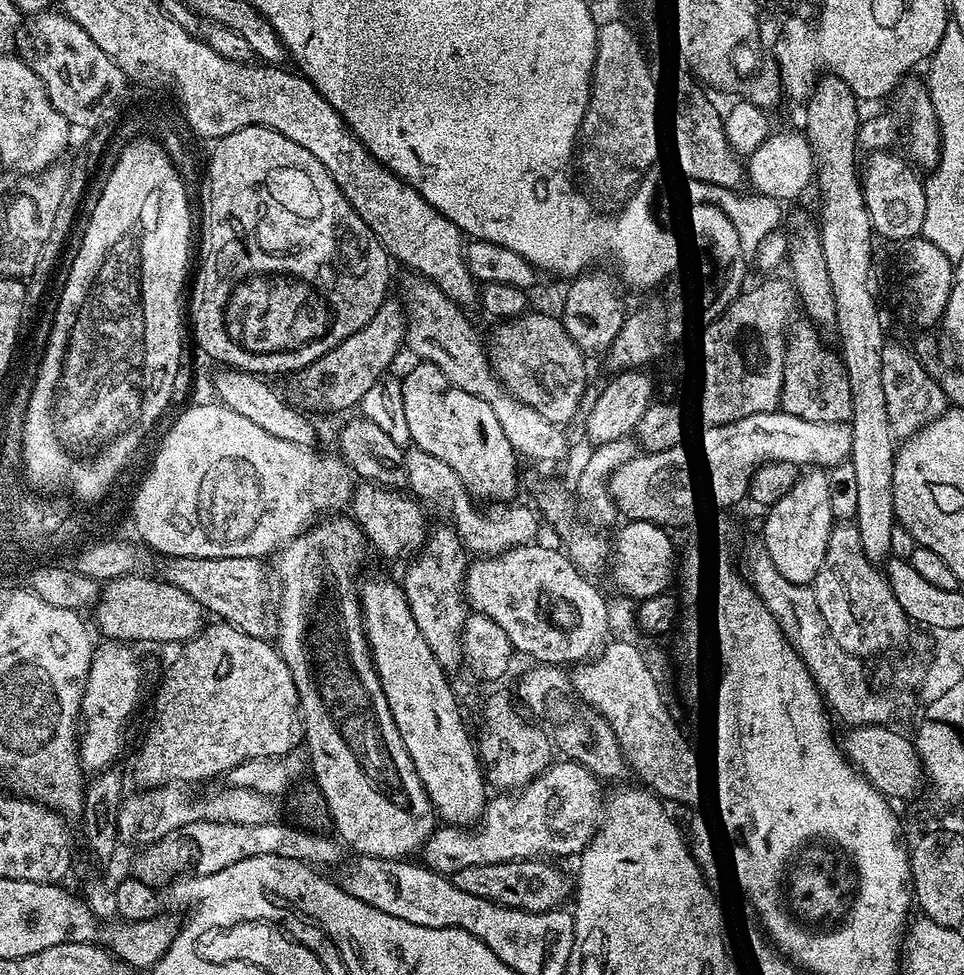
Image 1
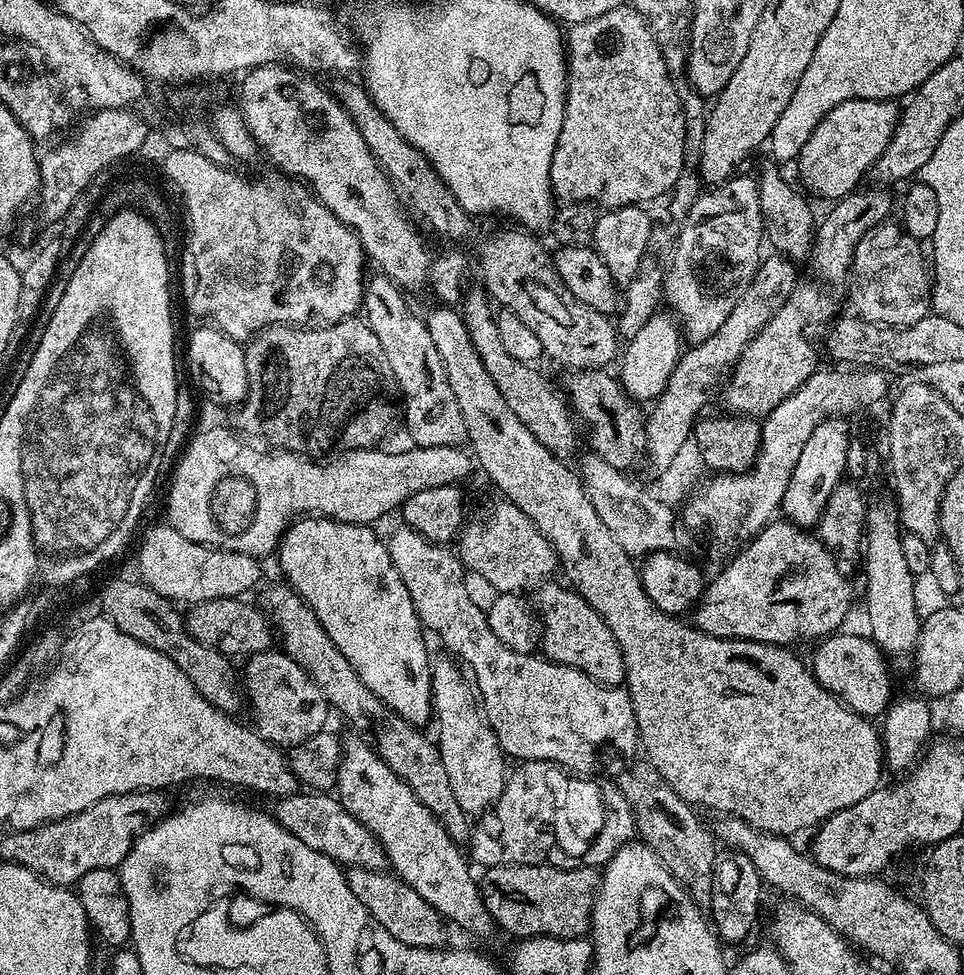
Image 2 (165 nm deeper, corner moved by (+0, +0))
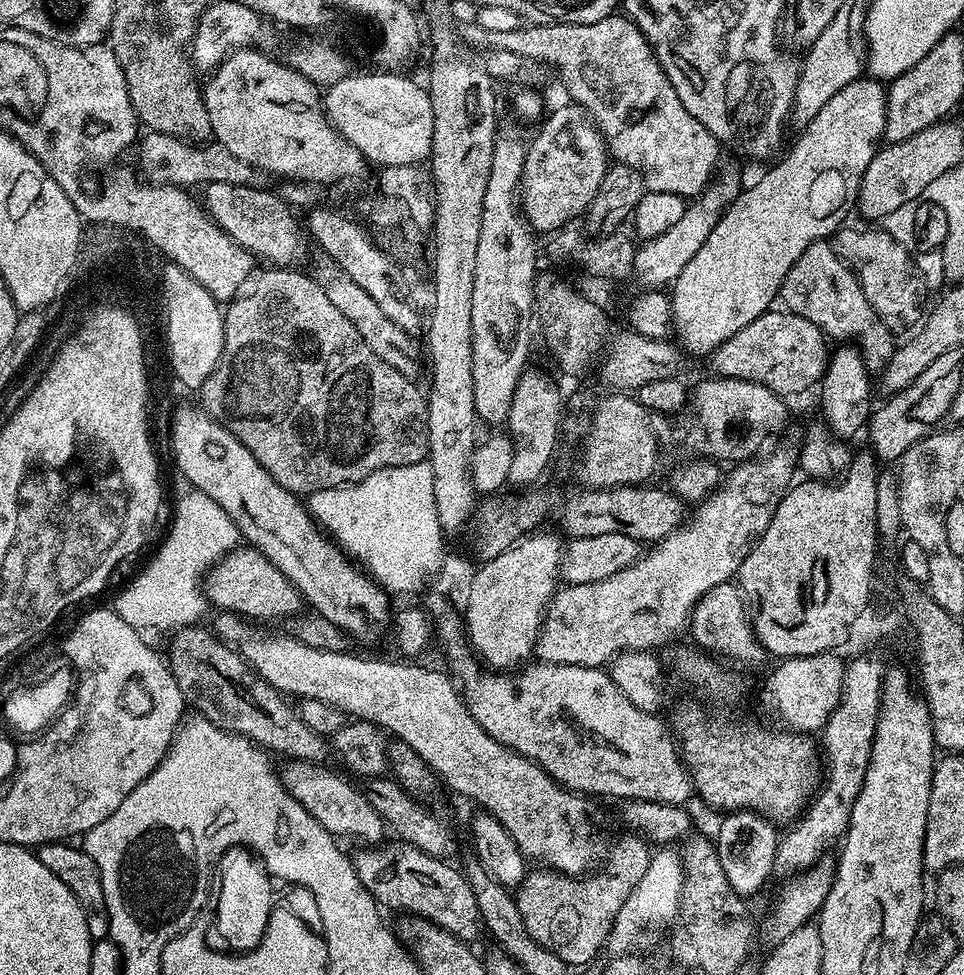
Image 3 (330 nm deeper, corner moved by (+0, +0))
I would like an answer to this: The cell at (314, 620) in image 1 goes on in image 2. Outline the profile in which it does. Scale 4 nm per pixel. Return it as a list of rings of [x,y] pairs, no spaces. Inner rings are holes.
[[[363,743],[349,748],[347,745],[338,766],[334,792],[340,804],[378,838],[391,871],[418,890],[449,925],[457,924],[472,936],[490,935],[494,923],[484,905],[477,877],[472,877],[468,869],[469,861],[461,845],[448,835],[440,819],[418,802],[414,790],[382,762],[371,743]]]

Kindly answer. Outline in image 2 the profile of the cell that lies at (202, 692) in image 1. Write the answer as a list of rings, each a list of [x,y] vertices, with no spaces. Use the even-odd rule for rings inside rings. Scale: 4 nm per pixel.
[[[269,650],[247,657],[246,664],[246,700],[250,708],[252,704],[252,712],[256,715],[254,727],[265,740],[287,750],[325,731],[330,705],[322,690],[306,675],[302,666],[298,666],[298,662],[290,659],[283,650]]]

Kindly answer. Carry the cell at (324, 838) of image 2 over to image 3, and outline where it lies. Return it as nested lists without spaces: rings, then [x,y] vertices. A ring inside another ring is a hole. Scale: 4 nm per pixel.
[[[399,838],[393,841],[393,844],[384,842],[379,846],[361,847],[361,852],[351,857],[362,886],[366,886],[381,909],[393,908],[396,914],[421,916],[465,944],[475,945],[475,940],[480,935],[483,937],[486,929],[467,875],[461,869],[459,872],[451,868],[447,859],[426,854]]]

